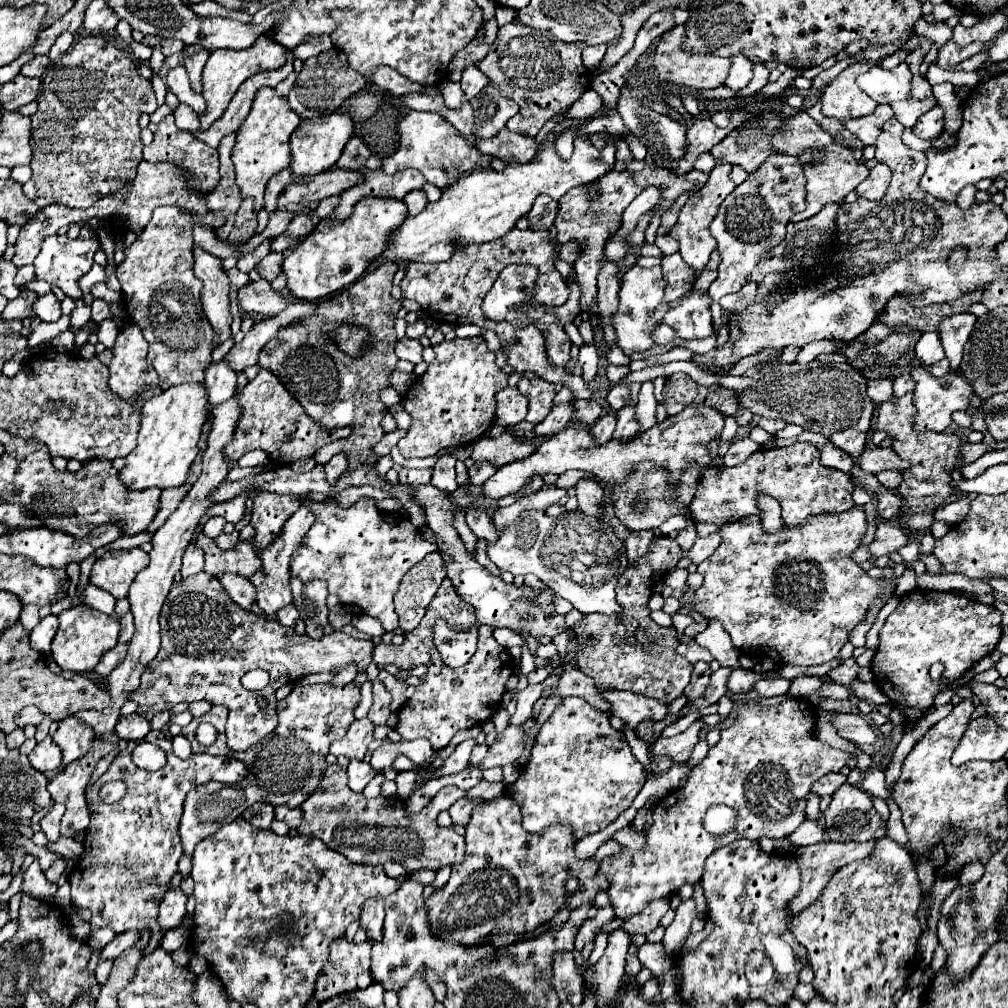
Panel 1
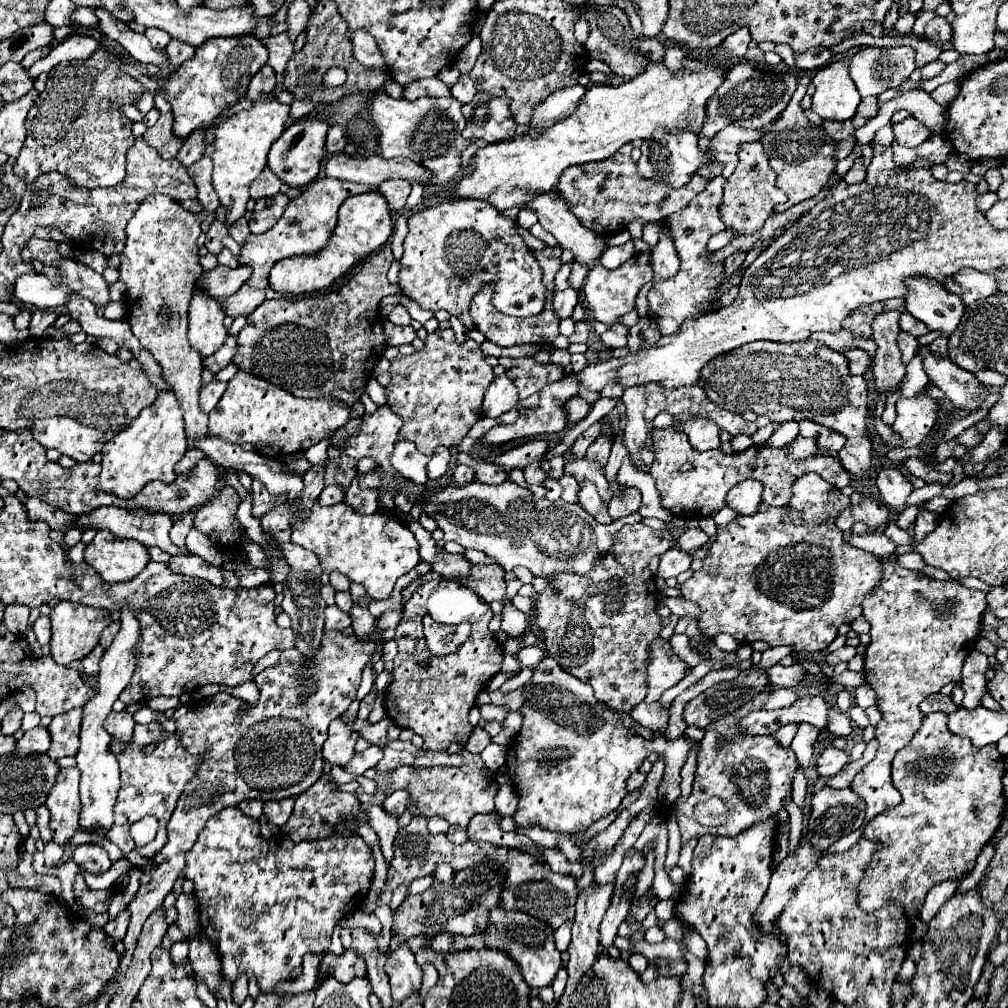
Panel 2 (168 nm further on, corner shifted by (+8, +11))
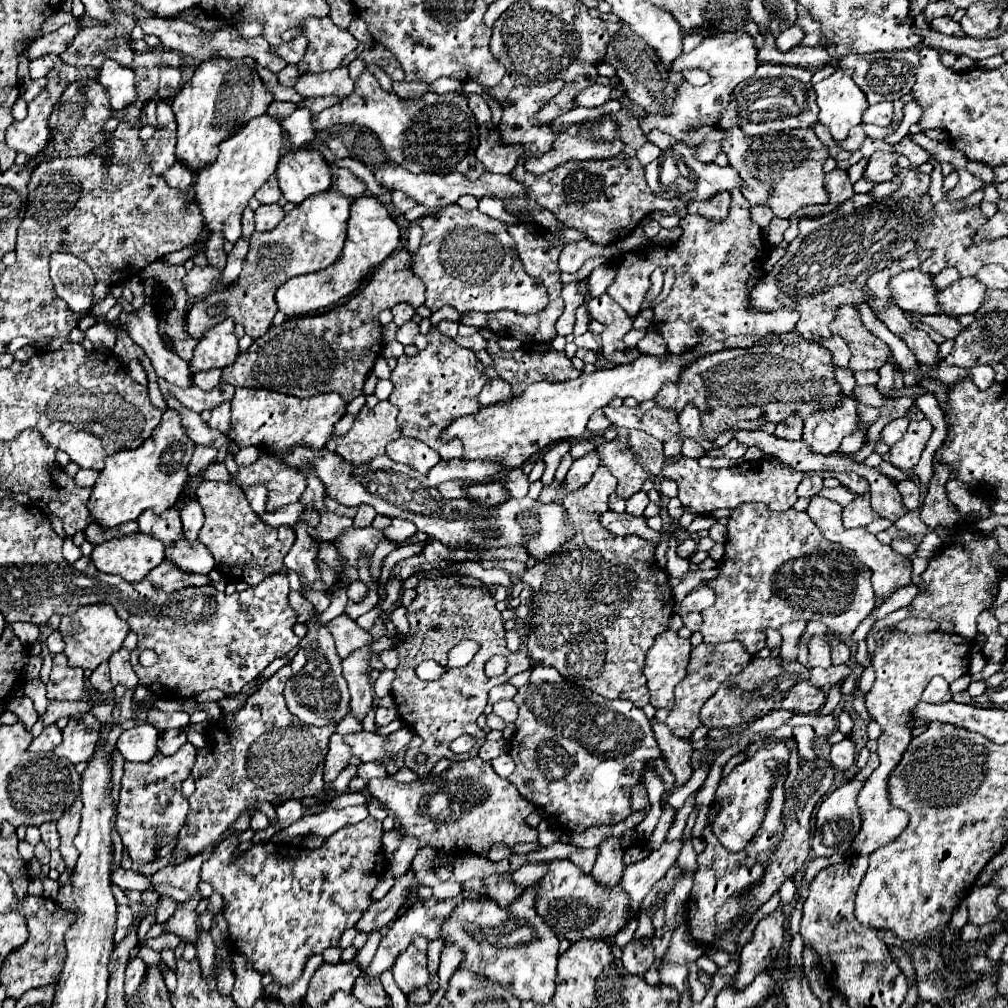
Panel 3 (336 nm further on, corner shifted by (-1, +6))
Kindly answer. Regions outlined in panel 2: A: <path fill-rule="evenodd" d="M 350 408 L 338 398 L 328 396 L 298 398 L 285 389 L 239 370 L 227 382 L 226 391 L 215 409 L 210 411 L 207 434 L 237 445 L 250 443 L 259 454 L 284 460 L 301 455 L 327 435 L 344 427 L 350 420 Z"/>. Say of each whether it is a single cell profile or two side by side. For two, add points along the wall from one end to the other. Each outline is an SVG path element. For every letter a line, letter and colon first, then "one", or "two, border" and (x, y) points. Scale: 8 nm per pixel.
A: one

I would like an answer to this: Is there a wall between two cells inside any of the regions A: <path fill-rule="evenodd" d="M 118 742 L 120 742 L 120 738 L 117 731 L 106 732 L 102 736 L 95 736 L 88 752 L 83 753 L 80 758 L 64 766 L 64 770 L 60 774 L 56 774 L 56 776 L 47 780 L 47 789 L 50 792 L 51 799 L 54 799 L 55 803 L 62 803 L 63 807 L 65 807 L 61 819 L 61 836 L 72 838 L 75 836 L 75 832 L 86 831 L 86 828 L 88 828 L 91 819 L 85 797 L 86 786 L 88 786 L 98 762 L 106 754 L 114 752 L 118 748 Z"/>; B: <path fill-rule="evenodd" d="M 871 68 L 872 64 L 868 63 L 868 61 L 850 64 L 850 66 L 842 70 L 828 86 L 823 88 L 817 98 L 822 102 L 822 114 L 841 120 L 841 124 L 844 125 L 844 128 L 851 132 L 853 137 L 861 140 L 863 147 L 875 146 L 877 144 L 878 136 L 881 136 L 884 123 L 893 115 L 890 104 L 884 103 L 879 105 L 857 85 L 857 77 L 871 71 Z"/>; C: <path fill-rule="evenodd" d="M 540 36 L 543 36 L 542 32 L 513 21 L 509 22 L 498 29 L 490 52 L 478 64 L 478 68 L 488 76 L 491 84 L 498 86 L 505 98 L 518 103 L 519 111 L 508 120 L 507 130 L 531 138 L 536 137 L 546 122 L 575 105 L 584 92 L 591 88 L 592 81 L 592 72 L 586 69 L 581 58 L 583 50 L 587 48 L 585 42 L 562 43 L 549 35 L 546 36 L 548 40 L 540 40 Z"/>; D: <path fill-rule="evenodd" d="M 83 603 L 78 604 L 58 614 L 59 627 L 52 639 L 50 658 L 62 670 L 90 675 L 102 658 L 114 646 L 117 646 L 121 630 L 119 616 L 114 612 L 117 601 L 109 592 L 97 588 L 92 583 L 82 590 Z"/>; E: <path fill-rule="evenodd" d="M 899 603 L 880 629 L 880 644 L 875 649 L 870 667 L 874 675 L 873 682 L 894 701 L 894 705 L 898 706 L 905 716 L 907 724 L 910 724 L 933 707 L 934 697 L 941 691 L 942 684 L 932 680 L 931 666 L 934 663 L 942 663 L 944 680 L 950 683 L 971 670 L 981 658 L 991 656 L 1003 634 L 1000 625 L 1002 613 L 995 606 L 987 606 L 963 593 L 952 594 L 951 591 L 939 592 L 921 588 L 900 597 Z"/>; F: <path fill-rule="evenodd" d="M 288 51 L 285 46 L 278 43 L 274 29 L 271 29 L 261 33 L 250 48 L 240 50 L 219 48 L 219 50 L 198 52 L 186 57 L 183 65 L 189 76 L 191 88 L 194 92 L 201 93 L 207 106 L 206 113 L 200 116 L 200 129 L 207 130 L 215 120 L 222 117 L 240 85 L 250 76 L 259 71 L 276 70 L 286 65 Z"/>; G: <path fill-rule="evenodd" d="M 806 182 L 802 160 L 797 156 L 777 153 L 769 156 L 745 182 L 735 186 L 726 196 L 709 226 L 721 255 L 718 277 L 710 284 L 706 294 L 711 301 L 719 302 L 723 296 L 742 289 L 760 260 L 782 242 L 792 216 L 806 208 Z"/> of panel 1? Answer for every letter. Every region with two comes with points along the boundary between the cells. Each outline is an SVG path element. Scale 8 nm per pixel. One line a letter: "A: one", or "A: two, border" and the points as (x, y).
A: one
B: two, border (878, 104), (870, 113), (857, 117), (847, 117), (841, 120)
C: one
D: two, border (83, 603), (88, 603), (106, 614), (115, 615)
E: one
F: two, border (210, 52), (201, 71), (201, 93)
G: one

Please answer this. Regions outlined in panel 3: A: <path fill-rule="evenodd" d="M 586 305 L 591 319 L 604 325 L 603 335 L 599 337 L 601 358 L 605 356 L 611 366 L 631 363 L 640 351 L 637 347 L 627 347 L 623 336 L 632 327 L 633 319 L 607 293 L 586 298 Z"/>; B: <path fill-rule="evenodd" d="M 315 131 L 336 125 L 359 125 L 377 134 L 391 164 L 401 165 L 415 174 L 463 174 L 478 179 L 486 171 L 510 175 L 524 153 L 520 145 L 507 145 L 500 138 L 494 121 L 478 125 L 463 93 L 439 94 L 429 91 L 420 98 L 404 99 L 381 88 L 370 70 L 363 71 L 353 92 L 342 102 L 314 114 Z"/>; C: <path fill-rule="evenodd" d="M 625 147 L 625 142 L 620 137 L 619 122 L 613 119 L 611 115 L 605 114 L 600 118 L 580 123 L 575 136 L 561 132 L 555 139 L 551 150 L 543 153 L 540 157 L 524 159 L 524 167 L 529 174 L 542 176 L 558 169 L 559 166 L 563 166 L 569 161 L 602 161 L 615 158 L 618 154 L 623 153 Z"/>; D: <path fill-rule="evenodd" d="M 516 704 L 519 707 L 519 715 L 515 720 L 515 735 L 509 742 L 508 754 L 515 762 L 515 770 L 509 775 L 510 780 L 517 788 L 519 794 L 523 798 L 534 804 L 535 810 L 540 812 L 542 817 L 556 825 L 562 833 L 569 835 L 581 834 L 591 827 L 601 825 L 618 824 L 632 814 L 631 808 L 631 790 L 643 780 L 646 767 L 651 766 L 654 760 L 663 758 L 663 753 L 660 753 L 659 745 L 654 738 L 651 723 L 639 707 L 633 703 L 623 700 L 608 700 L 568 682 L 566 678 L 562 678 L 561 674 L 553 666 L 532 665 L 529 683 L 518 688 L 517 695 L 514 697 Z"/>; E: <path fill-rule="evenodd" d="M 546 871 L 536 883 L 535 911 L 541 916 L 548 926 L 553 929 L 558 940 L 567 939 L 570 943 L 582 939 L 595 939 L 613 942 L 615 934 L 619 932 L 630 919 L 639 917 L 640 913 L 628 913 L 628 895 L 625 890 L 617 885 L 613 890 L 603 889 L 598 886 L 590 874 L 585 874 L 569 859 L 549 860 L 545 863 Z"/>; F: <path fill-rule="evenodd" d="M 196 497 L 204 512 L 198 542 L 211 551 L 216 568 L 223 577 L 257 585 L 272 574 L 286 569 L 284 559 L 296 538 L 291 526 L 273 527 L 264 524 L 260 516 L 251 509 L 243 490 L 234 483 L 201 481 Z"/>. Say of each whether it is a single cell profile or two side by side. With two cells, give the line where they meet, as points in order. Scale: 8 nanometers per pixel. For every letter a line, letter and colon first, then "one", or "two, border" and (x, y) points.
A: one
B: two, border (478, 125), (478, 142), (474, 150), (474, 156), (486, 170)
C: one
D: one
E: one
F: one

